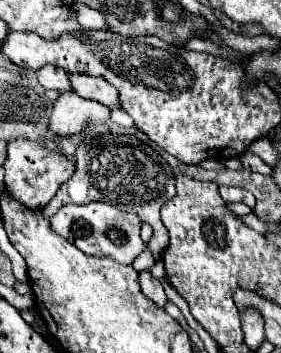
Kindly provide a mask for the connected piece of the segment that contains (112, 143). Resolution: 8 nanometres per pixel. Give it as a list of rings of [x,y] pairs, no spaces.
[[[101,136],[85,140],[77,150],[75,174],[59,188],[57,196],[43,208],[45,216],[53,216],[65,204],[87,204],[87,202],[107,202],[121,210],[133,210],[143,224],[153,228],[153,238],[149,248],[155,258],[167,246],[167,230],[161,222],[161,206],[175,196],[175,178],[169,164],[145,142],[133,136]]]

